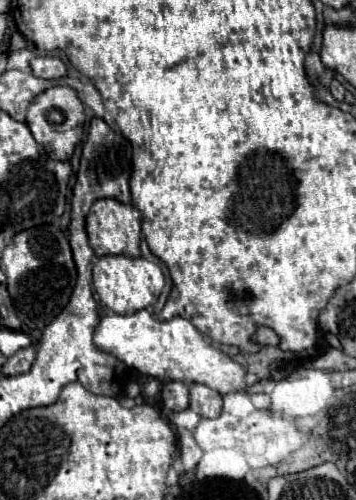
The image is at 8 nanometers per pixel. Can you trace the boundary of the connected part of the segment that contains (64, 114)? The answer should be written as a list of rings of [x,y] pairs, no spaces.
[[[56,85],[56,87],[42,91],[42,95],[34,97],[34,101],[28,107],[26,123],[28,123],[34,139],[48,151],[48,155],[52,159],[68,161],[84,133],[84,107],[72,87]]]

